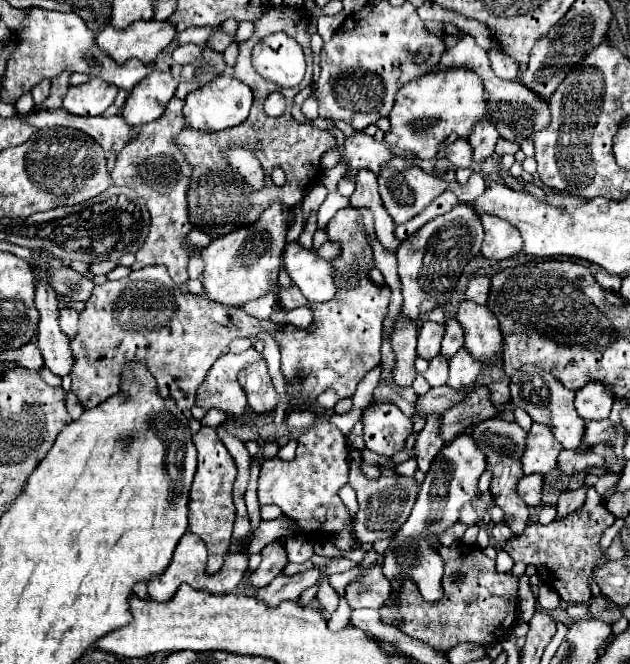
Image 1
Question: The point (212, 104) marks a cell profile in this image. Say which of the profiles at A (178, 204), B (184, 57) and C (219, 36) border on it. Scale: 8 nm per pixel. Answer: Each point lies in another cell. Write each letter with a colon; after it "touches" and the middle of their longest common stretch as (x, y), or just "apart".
A: touches (183, 113)
B: apart
C: apart

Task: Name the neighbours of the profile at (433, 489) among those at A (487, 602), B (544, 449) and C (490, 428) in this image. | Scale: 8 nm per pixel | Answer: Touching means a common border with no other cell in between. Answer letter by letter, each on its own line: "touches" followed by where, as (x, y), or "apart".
A: touches (441, 580)
B: apart
C: touches (479, 448)

